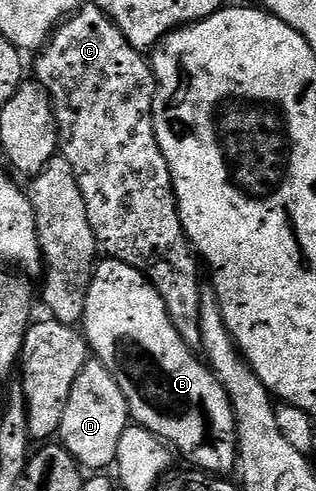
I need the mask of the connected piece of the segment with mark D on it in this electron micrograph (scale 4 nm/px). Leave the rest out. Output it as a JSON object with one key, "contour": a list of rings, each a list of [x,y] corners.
{"contour":[[[88,358],[81,373],[77,373],[77,381],[73,381],[73,393],[69,393],[69,405],[65,405],[65,417],[61,417],[58,442],[79,462],[80,467],[99,473],[114,464],[117,444],[128,425],[129,412],[121,385],[117,385],[113,373],[109,373],[99,359]]]}

